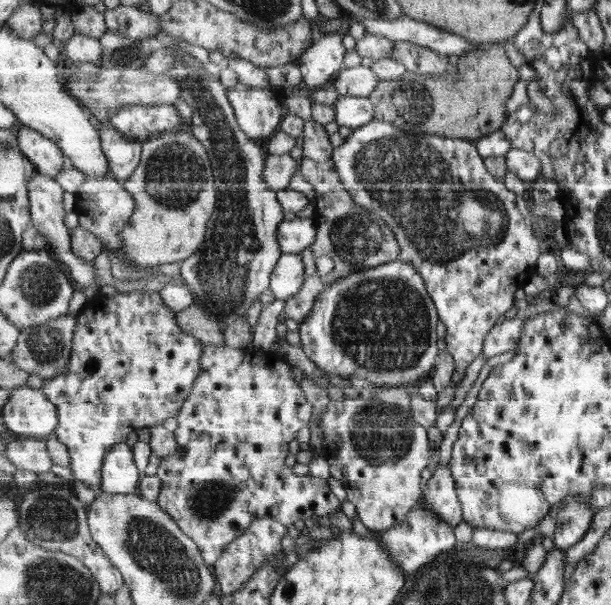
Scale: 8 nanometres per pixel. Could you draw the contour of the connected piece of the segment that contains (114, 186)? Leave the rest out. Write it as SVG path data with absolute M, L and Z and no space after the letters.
M113 175L106 178L88 178L87 181L75 191L75 211L79 216L79 225L96 235L103 242L103 246L107 252L112 254L120 261L128 265L130 271L142 270L158 270L152 269L152 266L138 266L131 263L131 260L126 260L123 257L125 244L121 234L127 229L131 223L131 218L136 210L134 197L125 189L125 185L119 183Z

